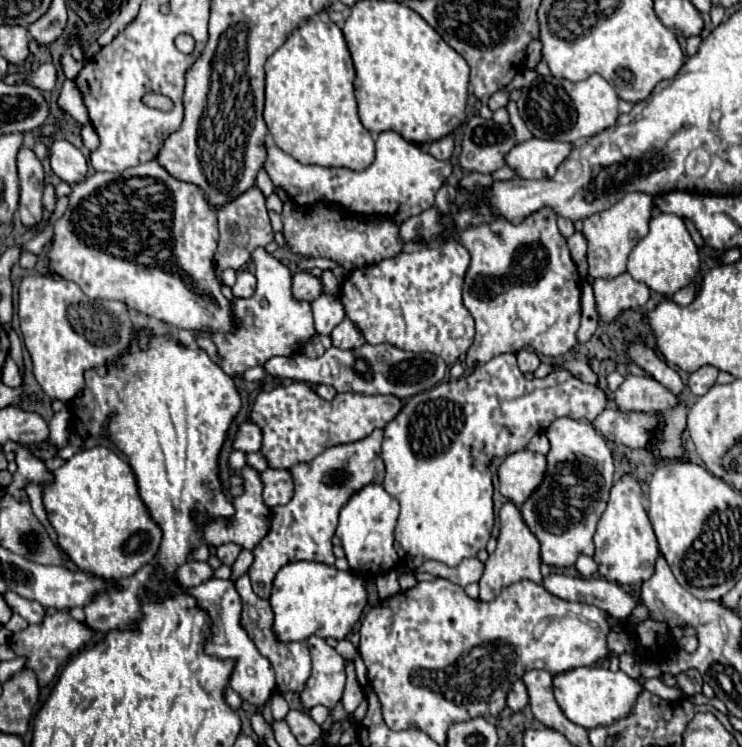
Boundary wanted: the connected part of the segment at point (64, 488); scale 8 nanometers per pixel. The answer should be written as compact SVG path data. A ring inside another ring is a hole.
M92 447L78 451L60 469L52 473L54 481L42 487L42 501L48 521L58 535L60 549L84 571L104 579L120 579L134 575L142 565L150 563L160 545L160 529L150 519L136 487L130 465L108 447Z

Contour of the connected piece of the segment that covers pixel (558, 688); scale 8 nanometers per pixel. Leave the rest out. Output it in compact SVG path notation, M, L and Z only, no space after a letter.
M600 665L576 667L554 675L554 695L560 709L572 723L584 729L610 725L612 721L626 717L634 707L638 691L642 691L642 687L634 679L630 679L624 671L614 673Z

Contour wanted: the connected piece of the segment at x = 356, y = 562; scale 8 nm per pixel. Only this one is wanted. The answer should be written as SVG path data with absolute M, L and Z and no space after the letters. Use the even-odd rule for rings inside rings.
M366 485L350 497L340 511L340 523L336 535L342 539L350 569L362 577L376 577L390 571L398 563L394 549L394 527L398 519L398 501L386 493L382 485Z

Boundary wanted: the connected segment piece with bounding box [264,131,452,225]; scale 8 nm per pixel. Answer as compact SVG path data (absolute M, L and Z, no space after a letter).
M384 131L376 139L376 159L364 171L332 169L320 165L302 165L276 145L268 145L266 173L276 187L282 187L298 207L312 207L318 201L336 203L350 213L364 217L388 217L396 225L404 223L412 215L420 215L434 205L438 189L446 183L452 173L450 161L434 159L422 151L420 145L404 141L394 131Z

